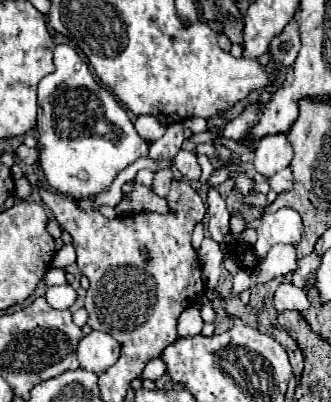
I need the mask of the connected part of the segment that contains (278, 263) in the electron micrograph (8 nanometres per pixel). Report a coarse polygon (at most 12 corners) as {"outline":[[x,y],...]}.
{"outline":[[276,245],[256,265],[234,275],[232,293],[286,277],[298,269],[294,245]]}

